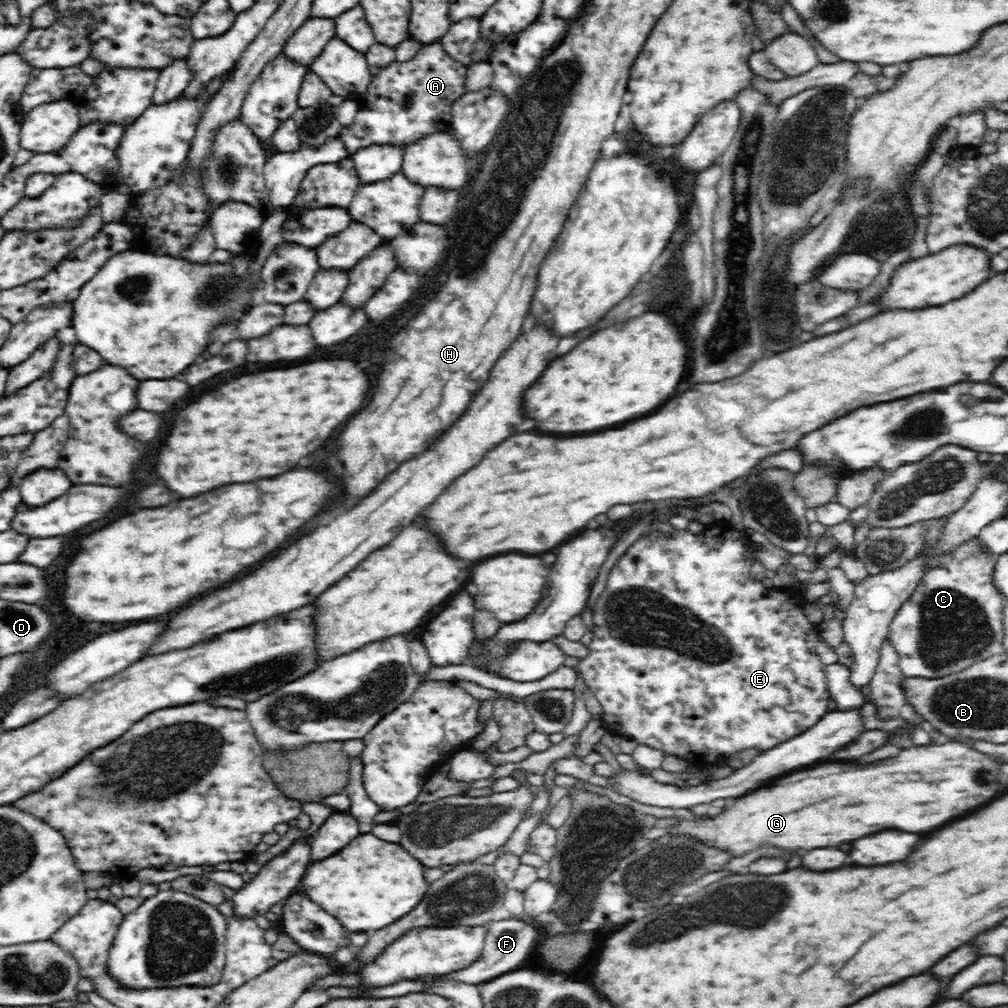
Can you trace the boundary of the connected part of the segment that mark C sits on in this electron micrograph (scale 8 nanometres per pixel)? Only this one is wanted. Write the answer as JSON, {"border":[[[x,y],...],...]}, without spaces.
{"border":[[[979,537],[958,544],[945,555],[934,556],[927,560],[926,576],[912,594],[910,600],[898,609],[889,626],[890,643],[899,656],[903,676],[921,678],[942,678],[955,675],[981,660],[1002,653],[1005,634],[1002,629],[1003,608],[1006,599],[994,586],[994,562],[998,555],[988,556],[982,552],[984,543]]]}

